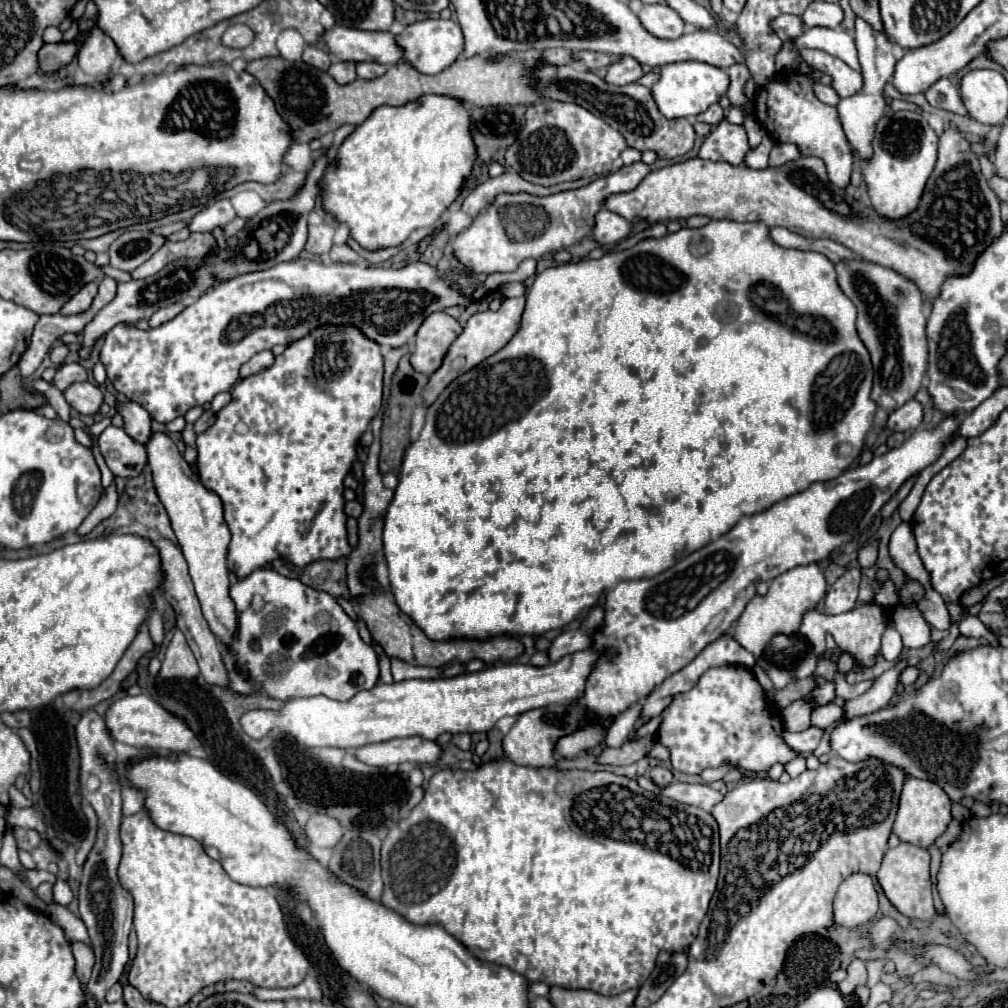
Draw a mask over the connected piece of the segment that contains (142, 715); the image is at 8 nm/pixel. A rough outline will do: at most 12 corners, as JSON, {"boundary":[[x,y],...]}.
{"boundary":[[144,693],[108,707],[114,741],[138,749],[200,747],[182,719]]}

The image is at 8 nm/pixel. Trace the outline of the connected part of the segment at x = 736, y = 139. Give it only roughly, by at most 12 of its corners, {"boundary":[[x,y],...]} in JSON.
{"boundary":[[722,119],[698,157],[740,165],[750,145],[744,127]]}

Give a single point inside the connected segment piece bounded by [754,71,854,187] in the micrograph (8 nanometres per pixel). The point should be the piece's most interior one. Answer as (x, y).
(788, 109)

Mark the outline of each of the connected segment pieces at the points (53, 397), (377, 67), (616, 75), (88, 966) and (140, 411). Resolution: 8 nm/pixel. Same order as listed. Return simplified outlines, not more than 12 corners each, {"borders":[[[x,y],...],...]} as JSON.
{"borders":[[[44,379],[28,389],[42,393],[62,421],[70,417],[70,405],[62,391]],[[356,63],[360,79],[376,79],[386,73],[380,63]],[[632,57],[608,67],[606,81],[628,85],[638,81],[644,71]],[[72,943],[76,975],[88,983],[94,953],[86,943]],[[134,401],[118,403],[124,431],[138,443],[150,437],[150,413]]]}

